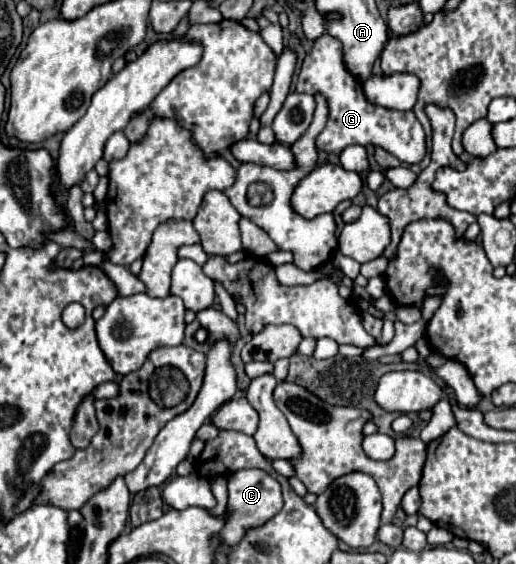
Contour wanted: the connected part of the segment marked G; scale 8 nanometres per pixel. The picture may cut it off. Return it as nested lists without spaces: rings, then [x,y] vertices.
[[[328,34],[320,36],[314,42],[314,48],[306,54],[296,82],[296,92],[306,92],[312,96],[322,94],[326,98],[328,122],[316,138],[318,150],[324,150],[328,154],[340,154],[350,144],[376,148],[382,146],[388,154],[396,156],[400,162],[406,164],[418,164],[426,154],[424,130],[420,122],[414,118],[414,112],[408,110],[394,114],[388,108],[370,104],[362,94],[362,82],[358,82],[358,78],[354,78],[354,74],[346,70],[342,58],[342,44]]]

